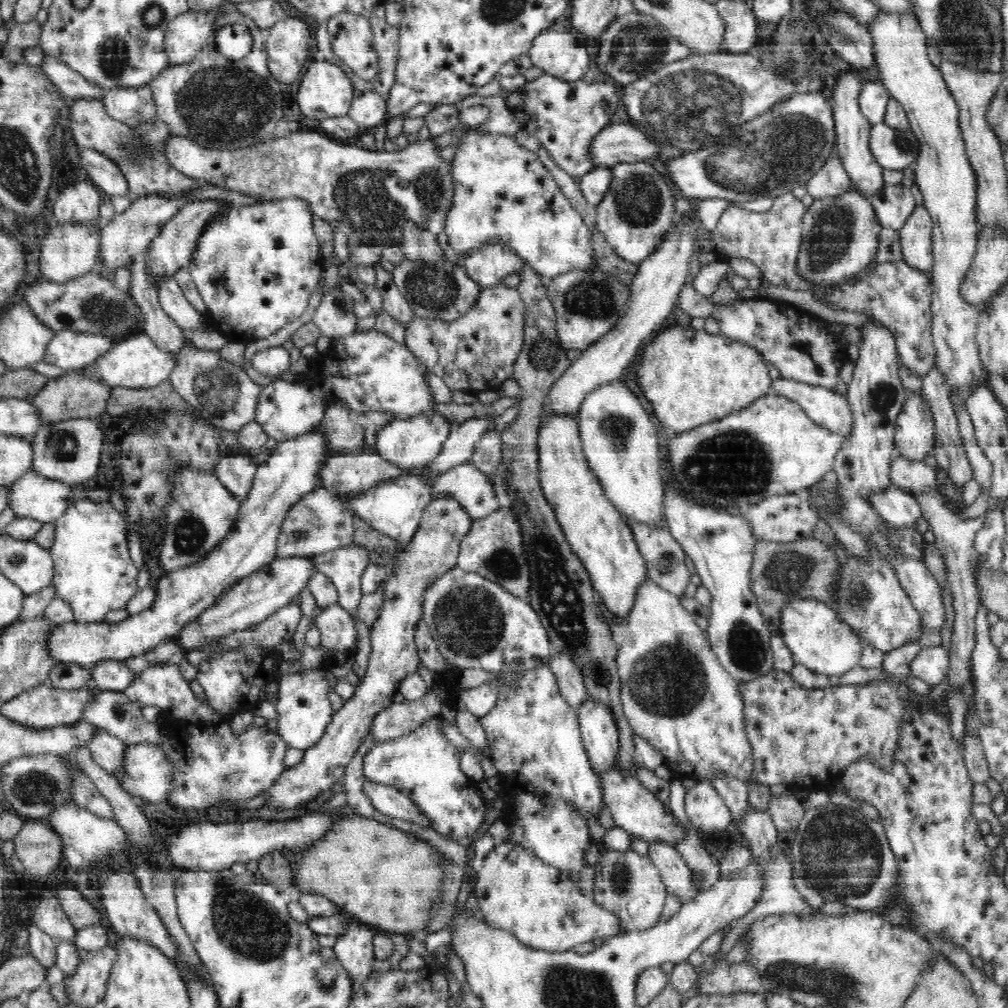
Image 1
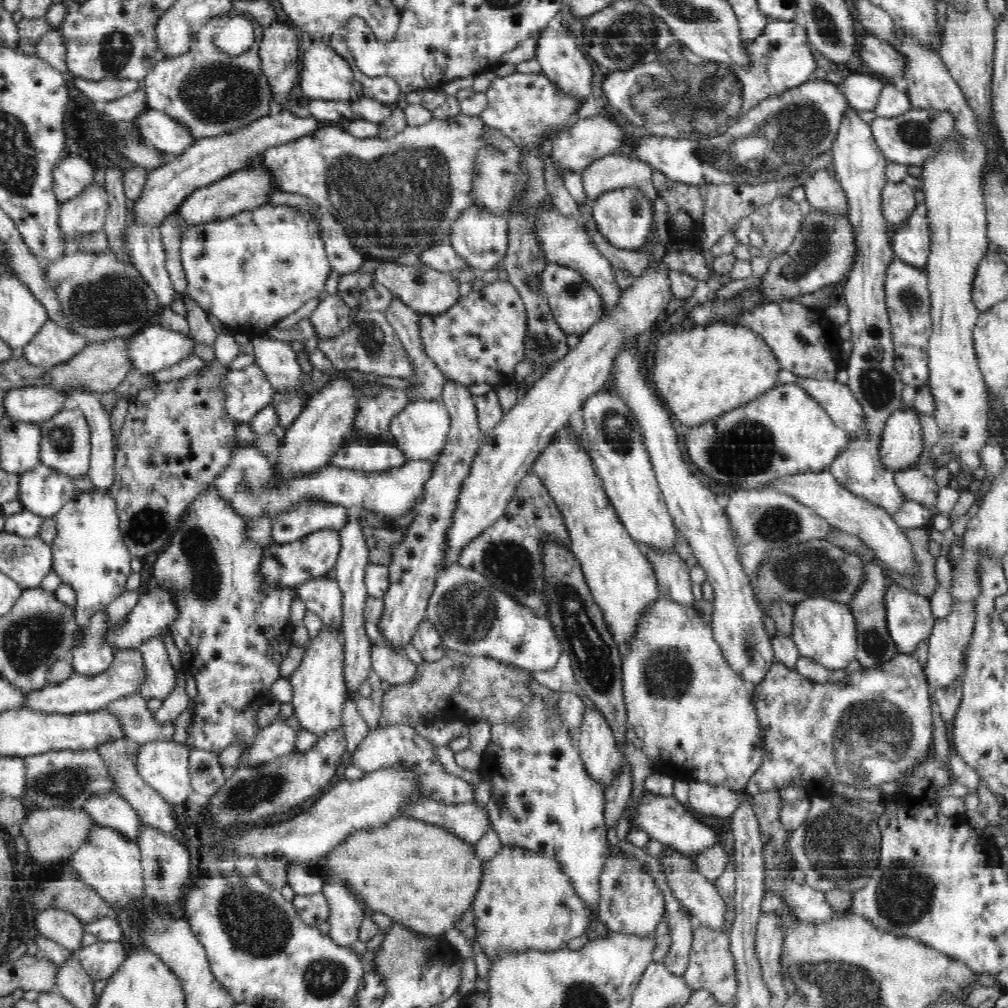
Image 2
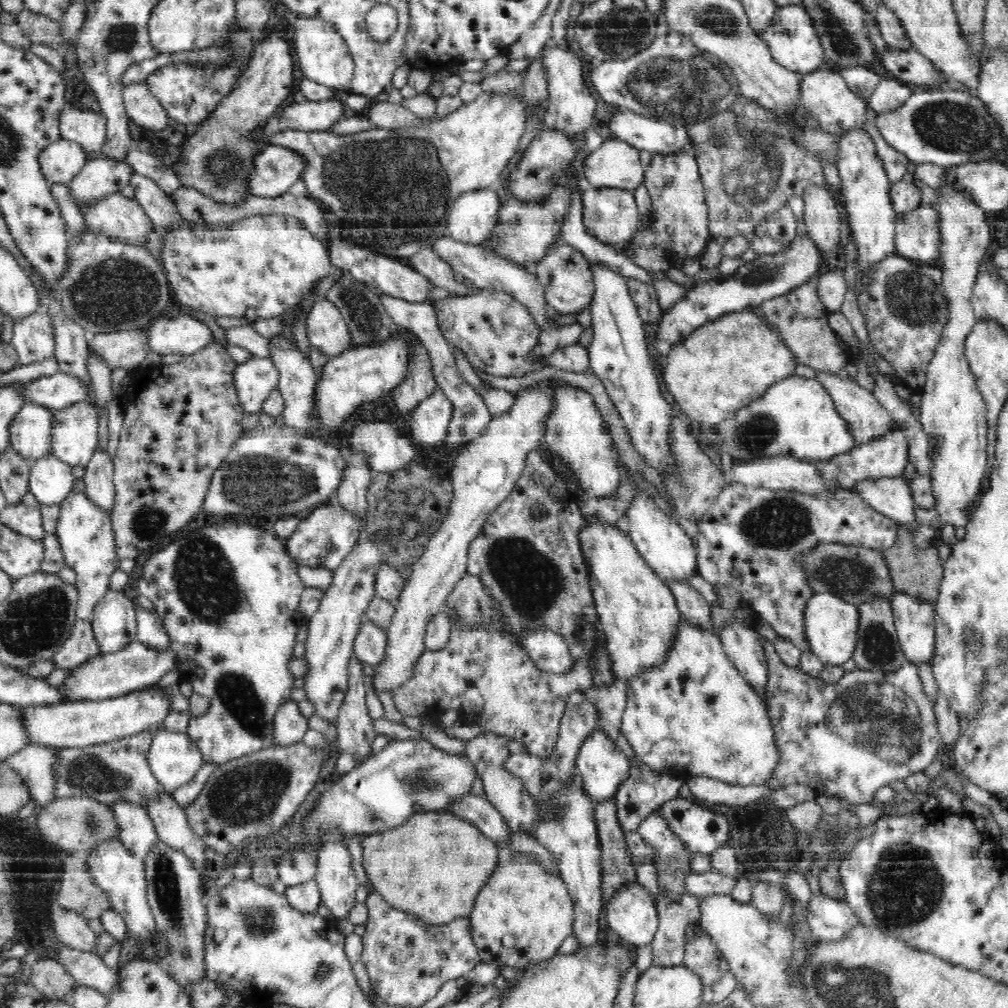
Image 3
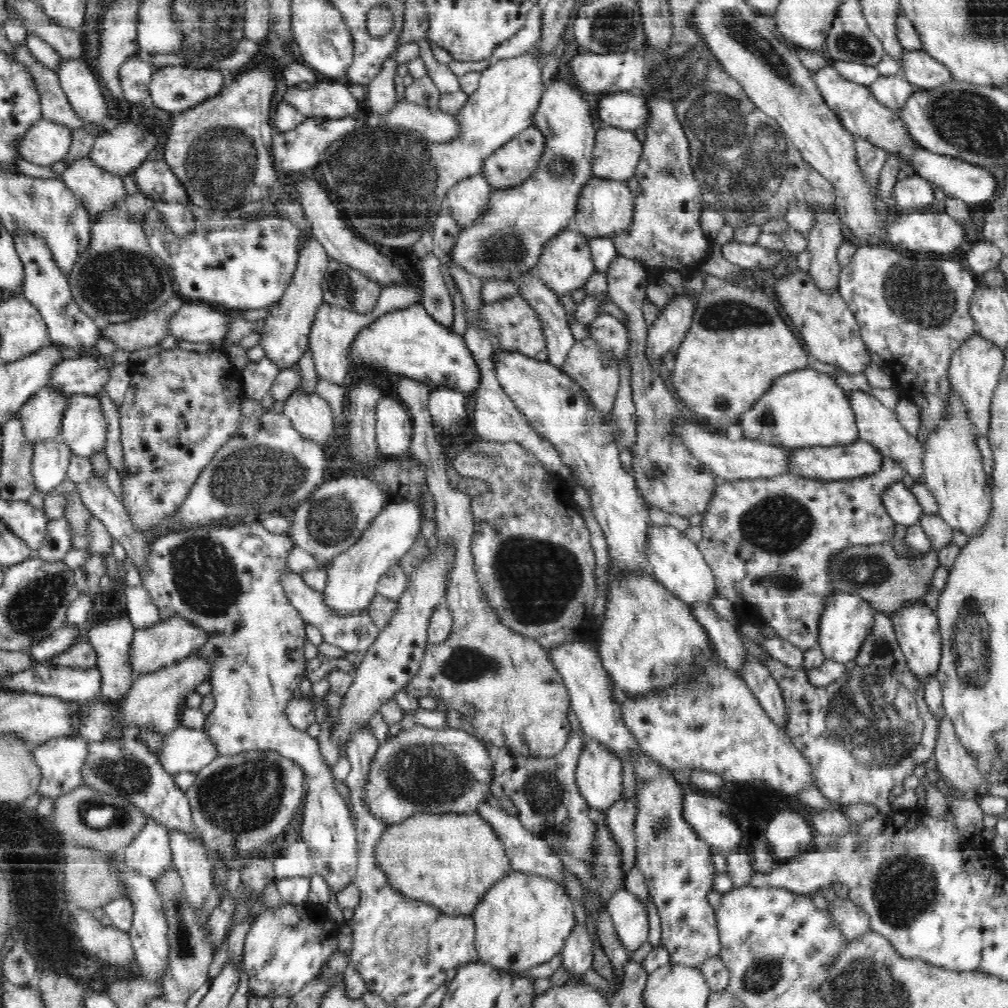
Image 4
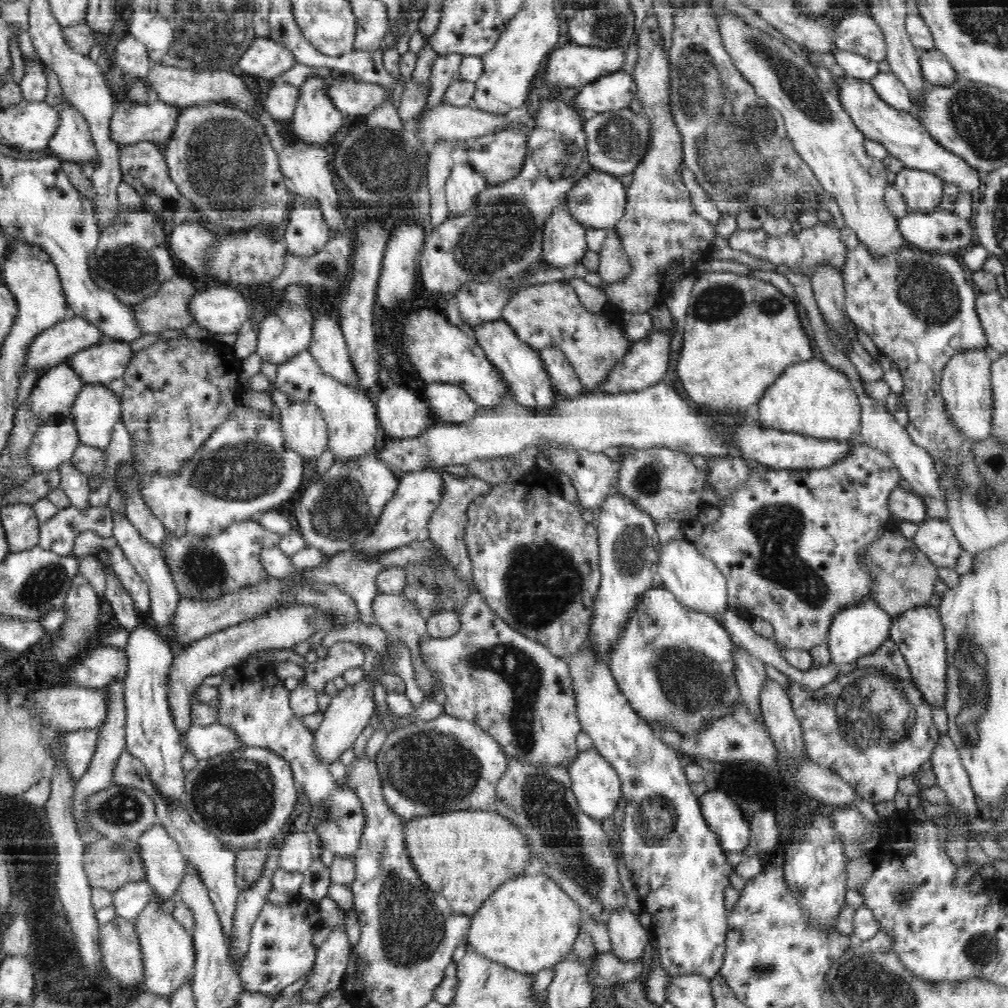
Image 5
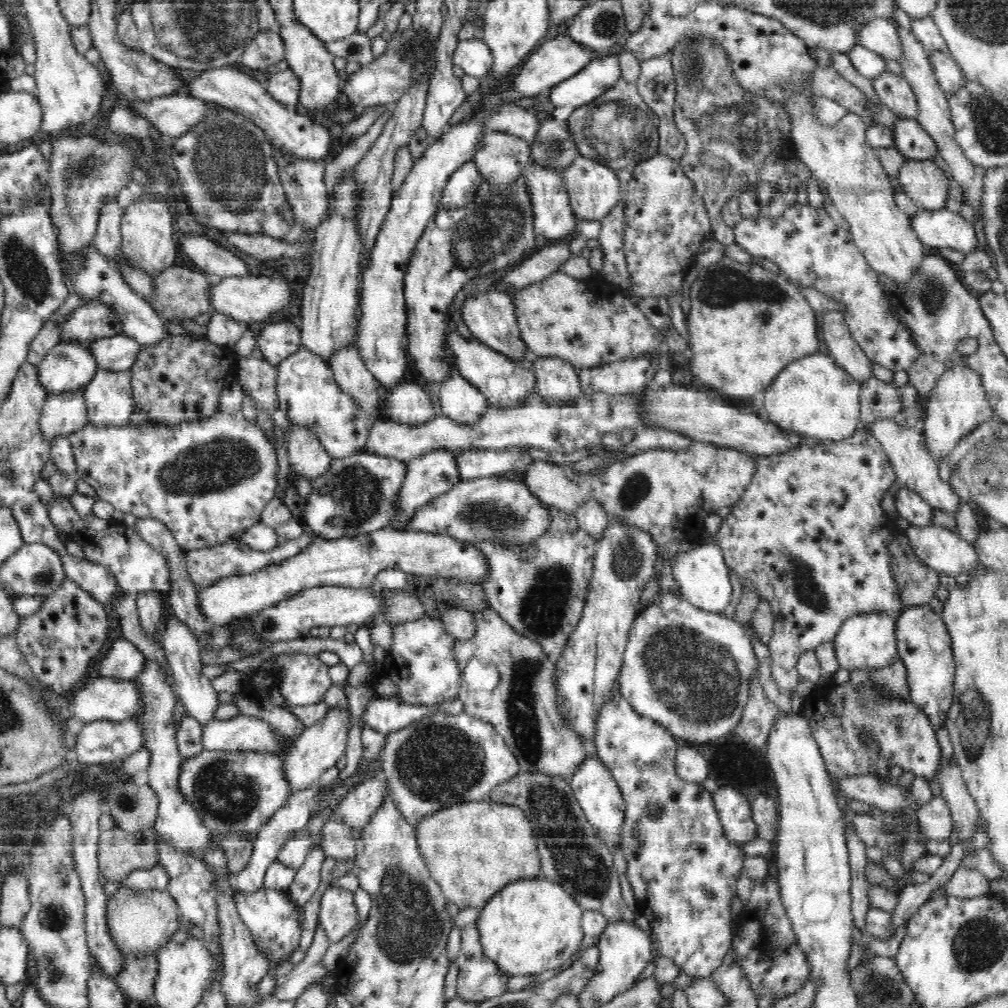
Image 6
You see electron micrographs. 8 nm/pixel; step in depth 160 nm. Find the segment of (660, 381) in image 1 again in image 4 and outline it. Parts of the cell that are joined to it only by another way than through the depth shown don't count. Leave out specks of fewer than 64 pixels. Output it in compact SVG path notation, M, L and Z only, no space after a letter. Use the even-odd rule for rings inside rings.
M702 271L700 273L704 288L699 295L692 296L695 299L693 320L684 340L676 348L676 368L671 370L672 383L683 403L700 418L700 422L726 426L730 422L738 422L740 414L750 410L778 377L808 367L808 354L780 315L778 302L767 292L746 288L744 282L739 284Z

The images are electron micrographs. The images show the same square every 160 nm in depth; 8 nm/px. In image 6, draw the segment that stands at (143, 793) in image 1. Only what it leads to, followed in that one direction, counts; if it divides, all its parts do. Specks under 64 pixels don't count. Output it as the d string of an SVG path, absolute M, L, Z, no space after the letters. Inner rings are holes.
M238 715L203 725L202 746L210 751L266 751L280 754L282 737L268 721Z

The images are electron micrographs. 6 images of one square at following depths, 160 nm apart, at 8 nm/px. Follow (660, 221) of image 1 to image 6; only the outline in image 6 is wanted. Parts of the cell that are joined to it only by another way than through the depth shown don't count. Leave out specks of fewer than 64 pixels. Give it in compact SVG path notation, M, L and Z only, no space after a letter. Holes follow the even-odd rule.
M578 155L578 158L575 158L565 170L563 180L570 206L579 220L600 221L601 218L608 217L616 206L623 204L623 187L618 179L617 171L598 161Z

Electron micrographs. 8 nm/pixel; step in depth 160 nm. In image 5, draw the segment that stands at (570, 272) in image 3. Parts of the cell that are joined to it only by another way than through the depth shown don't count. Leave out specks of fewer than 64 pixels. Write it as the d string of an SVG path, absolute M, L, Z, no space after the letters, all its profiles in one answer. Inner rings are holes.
M562 205L549 214L543 228L544 260L552 269L566 268L580 260L588 250L586 229L570 216L568 205Z

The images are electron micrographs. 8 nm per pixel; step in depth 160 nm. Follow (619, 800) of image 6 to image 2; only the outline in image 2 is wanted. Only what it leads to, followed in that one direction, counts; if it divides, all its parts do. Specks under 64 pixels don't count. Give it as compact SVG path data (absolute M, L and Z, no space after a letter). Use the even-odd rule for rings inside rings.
M586 708L578 740L586 772L596 782L612 784L622 772L623 754L616 744L612 727L601 711Z

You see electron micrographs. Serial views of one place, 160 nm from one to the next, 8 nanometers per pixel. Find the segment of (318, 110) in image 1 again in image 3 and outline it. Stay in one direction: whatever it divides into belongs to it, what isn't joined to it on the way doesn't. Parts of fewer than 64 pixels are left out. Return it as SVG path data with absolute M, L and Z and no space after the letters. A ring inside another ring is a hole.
M292 14L291 17L292 26L295 26L294 50L306 79L335 90L342 96L351 92L355 62L342 35L336 32L334 25L326 24L320 17L306 18L296 14Z

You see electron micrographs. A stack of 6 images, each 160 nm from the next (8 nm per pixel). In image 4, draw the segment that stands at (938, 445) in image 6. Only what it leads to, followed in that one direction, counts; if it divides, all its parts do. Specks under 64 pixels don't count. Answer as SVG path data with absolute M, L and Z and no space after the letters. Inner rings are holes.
M978 333L972 334L966 342L963 342L949 362L947 370L949 383L964 399L965 406L969 407L969 418L973 421L974 430L982 437L986 437L989 432L991 402L1004 366L1005 350Z

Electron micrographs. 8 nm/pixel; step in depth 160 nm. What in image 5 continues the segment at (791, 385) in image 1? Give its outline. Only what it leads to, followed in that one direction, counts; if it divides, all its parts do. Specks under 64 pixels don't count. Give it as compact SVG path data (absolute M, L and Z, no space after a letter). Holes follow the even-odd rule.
M857 392L857 395L861 408L861 431L858 434L858 441L872 449L886 453L899 470L901 478L910 482L913 492L919 496L929 496L936 500L946 501L946 493L942 490L942 480L939 480L938 468L932 455L910 438L908 431L888 411L884 402L878 401L864 392Z

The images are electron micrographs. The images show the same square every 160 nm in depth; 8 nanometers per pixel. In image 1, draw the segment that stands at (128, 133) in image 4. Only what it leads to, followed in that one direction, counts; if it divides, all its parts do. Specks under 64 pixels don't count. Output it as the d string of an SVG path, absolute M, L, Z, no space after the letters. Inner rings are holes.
M55 224L50 226L50 232L42 238L41 251L39 255L40 270L42 278L46 281L56 281L65 284L73 278L94 271L98 267L100 255L100 234L102 226L98 225L68 225Z

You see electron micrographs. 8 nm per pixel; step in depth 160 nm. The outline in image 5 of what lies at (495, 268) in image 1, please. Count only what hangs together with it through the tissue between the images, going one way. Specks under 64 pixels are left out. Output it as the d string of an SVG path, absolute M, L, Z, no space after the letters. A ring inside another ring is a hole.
M458 163L452 167L445 186L445 197L451 216L464 214L477 203L480 192L488 186L482 174L468 163Z

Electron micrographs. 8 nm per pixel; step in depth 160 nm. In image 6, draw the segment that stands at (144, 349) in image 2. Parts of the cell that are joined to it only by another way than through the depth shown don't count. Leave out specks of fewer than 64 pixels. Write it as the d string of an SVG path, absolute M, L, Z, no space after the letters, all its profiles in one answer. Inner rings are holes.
M250 274L245 277L228 277L215 281L206 292L206 298L210 301L212 311L224 313L237 322L249 326L251 323L268 320L269 317L286 311L292 298L292 291L290 283L284 277Z

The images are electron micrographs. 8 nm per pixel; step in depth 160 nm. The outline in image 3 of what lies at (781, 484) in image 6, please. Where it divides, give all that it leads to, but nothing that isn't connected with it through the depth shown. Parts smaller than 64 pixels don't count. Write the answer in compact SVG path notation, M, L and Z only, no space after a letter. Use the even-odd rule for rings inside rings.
M742 483L727 484L708 512L698 523L696 540L698 574L713 587L731 587L738 591L740 600L752 606L779 634L796 646L807 649L806 629L803 628L803 611L813 596L806 579L806 571L800 566L799 556L829 542L842 545L861 545L880 552L891 548L898 536L899 523L876 512L855 491L834 493L833 496L810 496L808 493L754 487Z

